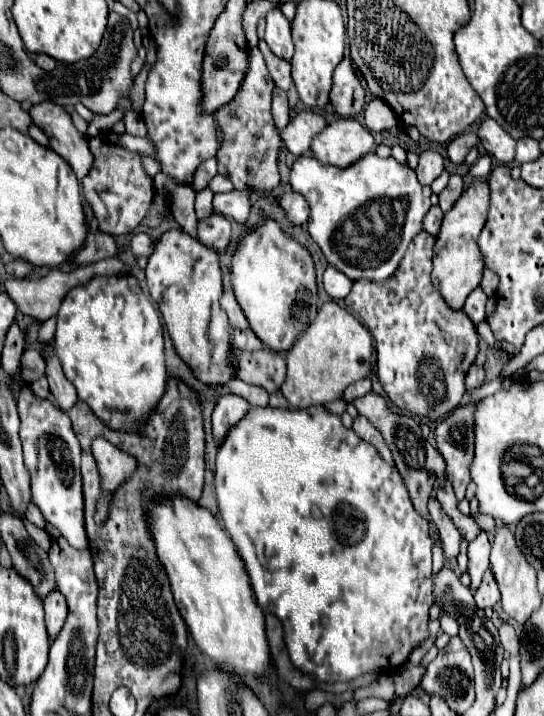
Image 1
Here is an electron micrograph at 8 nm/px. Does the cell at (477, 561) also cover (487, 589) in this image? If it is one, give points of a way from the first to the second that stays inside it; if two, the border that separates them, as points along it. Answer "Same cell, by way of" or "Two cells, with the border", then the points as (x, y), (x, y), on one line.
Two cells, with the border (473, 593), (477, 592), (477, 589), (480, 587), (480, 582), (482, 581), (484, 574), (488, 570)

